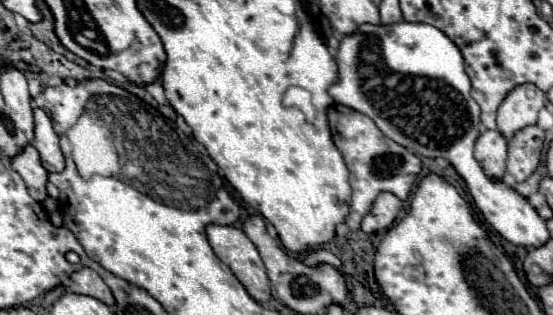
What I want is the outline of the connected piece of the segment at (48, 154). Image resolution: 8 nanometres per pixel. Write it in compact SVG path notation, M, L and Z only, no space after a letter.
M34 108L34 122L36 122L36 128L34 128L34 146L40 152L42 166L48 172L62 172L66 162L64 162L64 154L60 150L60 138L58 138L58 134L52 128L50 118L46 116L44 110Z

